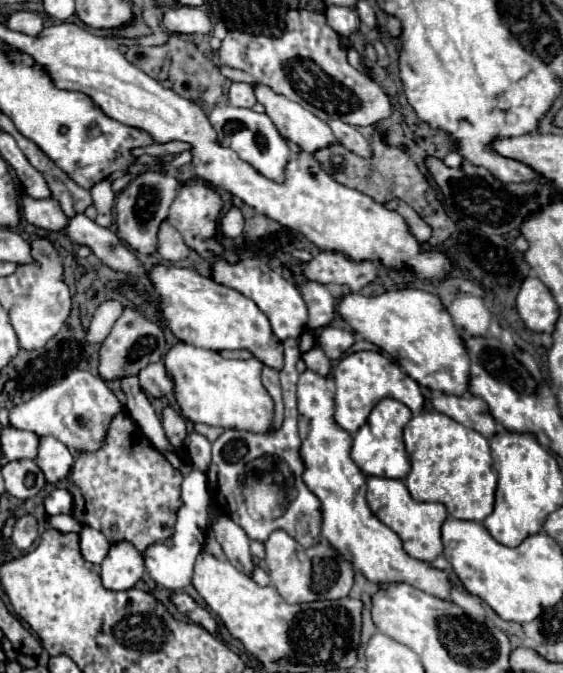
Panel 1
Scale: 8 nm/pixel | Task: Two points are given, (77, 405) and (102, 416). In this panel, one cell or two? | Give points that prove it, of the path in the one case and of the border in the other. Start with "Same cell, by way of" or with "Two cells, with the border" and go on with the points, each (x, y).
Same cell, by way of (92, 404)

